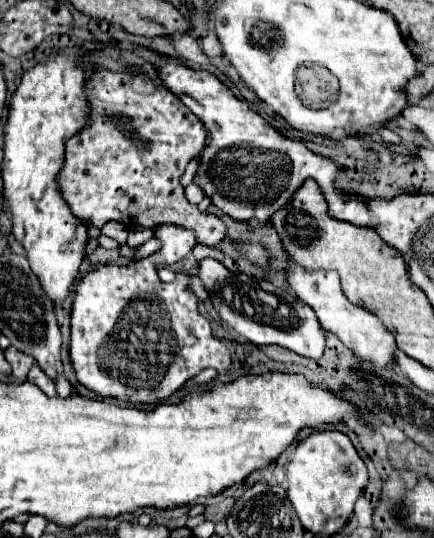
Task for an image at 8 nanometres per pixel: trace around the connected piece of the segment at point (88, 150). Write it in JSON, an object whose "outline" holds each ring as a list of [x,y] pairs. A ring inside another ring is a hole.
{"outline":[[[111,43],[103,49],[89,51],[89,55],[85,57],[97,69],[93,79],[85,83],[91,107],[91,125],[67,141],[65,167],[57,177],[63,199],[71,207],[73,215],[89,221],[93,227],[103,227],[109,221],[119,221],[129,229],[157,229],[171,223],[183,229],[191,229],[197,237],[197,243],[201,245],[217,245],[227,235],[225,225],[219,217],[201,213],[197,205],[191,205],[185,199],[183,187],[179,185],[179,177],[183,175],[187,163],[205,145],[203,123],[185,105],[181,105],[181,101],[171,91],[165,91],[165,87],[157,79],[157,71],[153,69],[153,65],[133,51],[119,49]]]}

